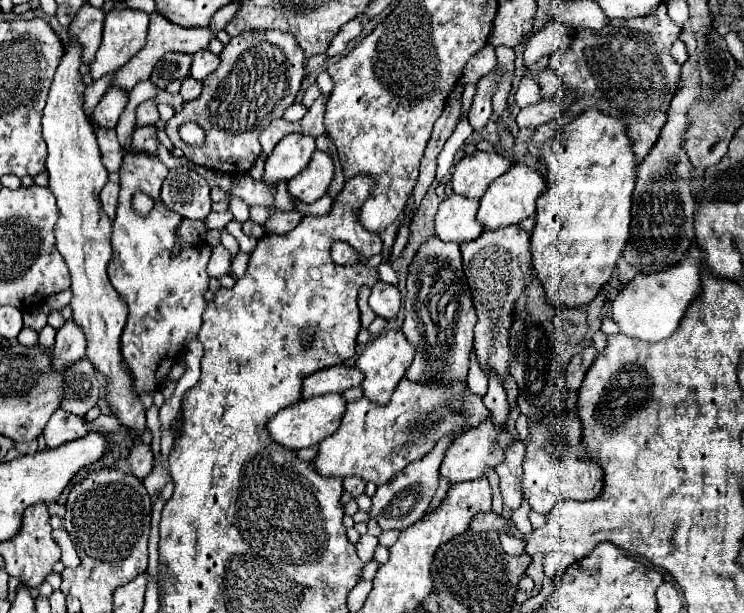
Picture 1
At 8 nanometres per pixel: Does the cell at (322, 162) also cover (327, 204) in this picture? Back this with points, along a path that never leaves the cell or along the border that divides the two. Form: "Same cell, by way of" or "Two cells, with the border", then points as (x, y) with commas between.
Two cells, with the border (294, 199), (305, 204), (312, 204), (313, 202), (316, 202), (317, 200), (319, 200), (319, 198), (322, 198), (326, 194)

